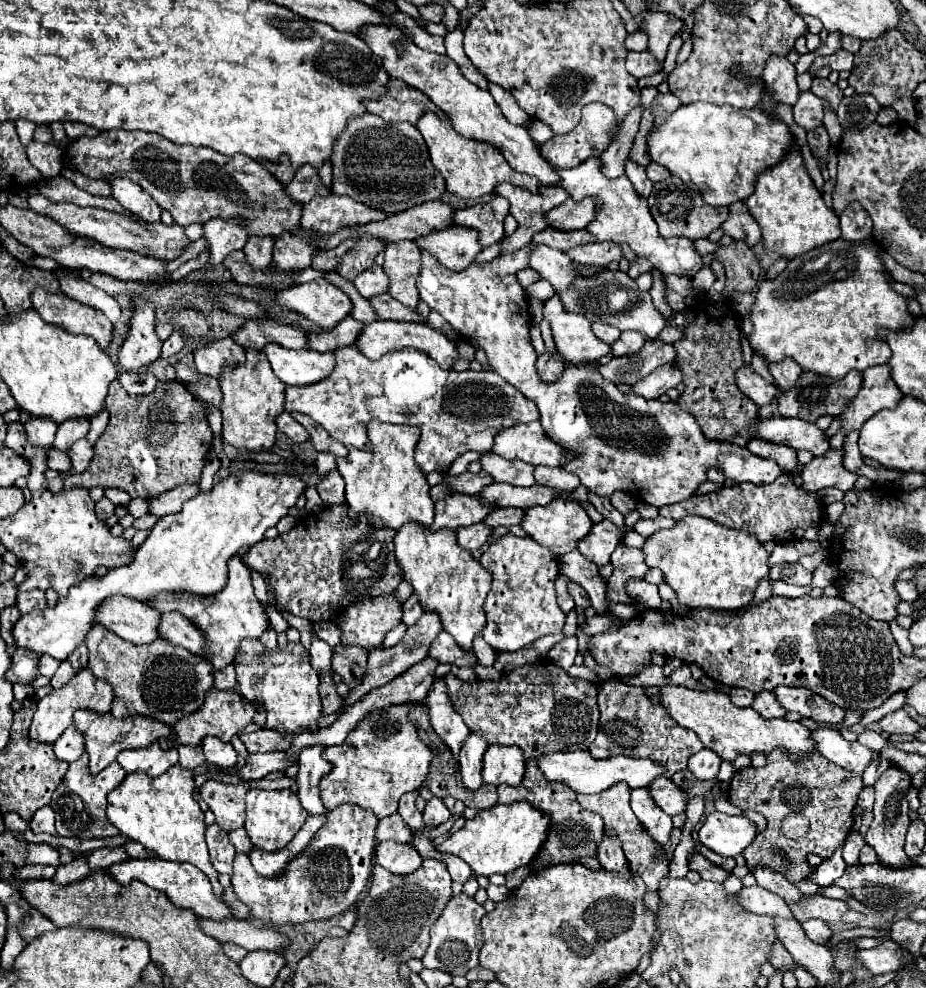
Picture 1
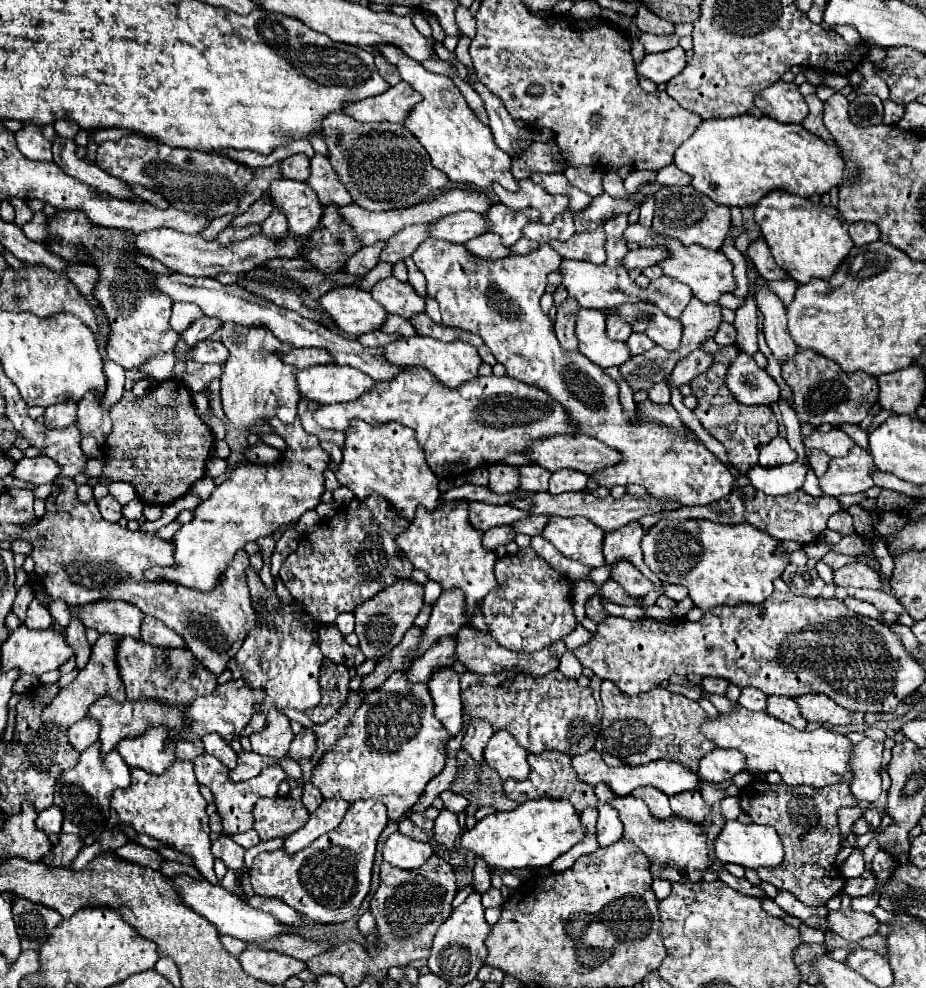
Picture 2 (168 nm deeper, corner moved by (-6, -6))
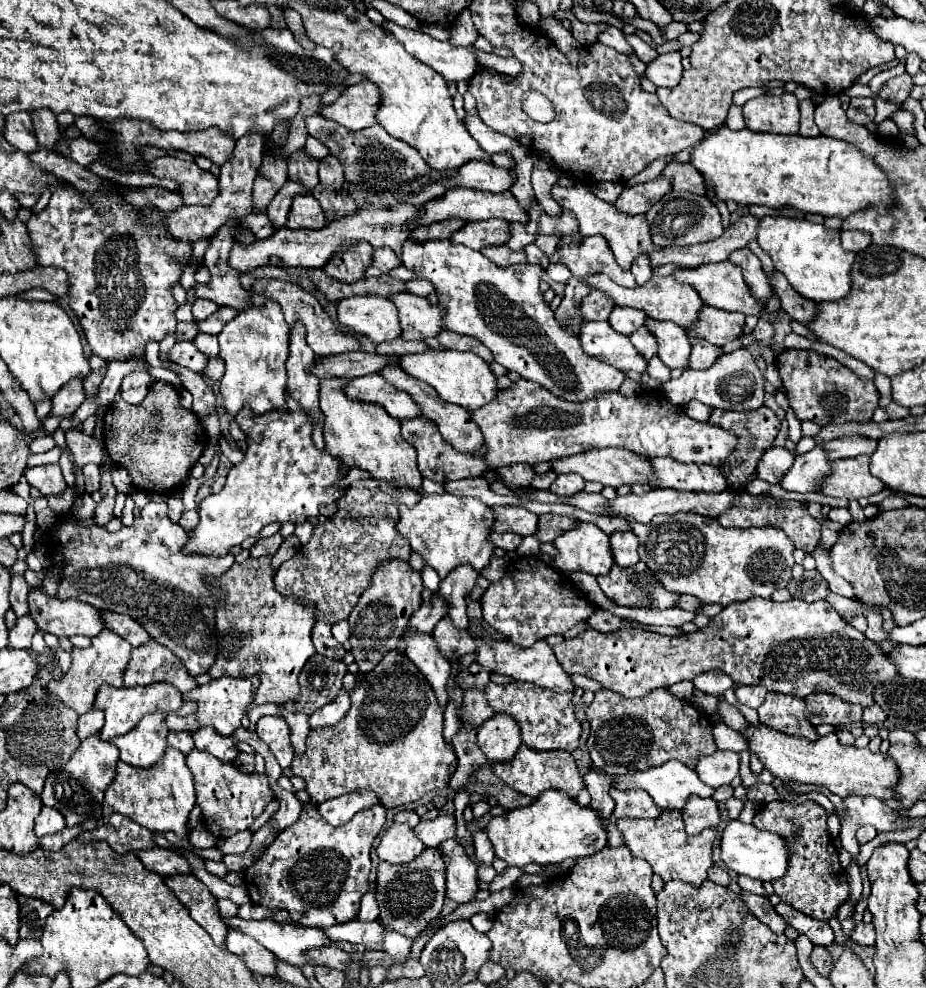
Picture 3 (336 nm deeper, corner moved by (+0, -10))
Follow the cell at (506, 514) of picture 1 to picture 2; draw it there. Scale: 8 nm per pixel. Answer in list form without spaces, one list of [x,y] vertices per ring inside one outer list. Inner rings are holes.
[[[530,515],[530,517],[524,517],[524,519],[520,519],[520,521],[516,521],[514,525],[512,525],[512,529],[516,531],[516,533],[526,533],[526,535],[540,535],[542,533],[542,529],[544,529],[544,525],[546,525],[546,519],[548,517],[544,517],[544,515]]]

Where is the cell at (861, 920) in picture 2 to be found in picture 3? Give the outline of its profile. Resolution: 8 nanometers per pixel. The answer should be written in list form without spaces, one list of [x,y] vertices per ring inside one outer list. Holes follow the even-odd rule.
[[[858,923],[852,931],[852,939],[860,945],[874,945],[876,941],[876,931],[874,931],[874,925],[872,923]]]

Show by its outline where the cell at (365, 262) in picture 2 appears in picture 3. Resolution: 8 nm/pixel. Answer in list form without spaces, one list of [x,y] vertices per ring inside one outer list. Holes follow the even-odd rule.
[[[378,247],[378,249],[374,249],[374,265],[366,271],[366,277],[382,277],[400,265],[402,265],[402,261],[398,259],[398,255],[392,249]]]

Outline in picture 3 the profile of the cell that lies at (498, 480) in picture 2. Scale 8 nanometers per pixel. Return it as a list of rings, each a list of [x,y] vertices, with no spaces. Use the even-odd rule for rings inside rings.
[[[510,465],[510,467],[498,469],[498,477],[508,485],[530,485],[534,475],[536,473],[532,465]]]

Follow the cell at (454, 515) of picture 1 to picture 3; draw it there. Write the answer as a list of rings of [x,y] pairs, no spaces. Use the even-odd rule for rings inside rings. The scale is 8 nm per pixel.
[[[494,507],[496,521],[492,531],[512,531],[522,537],[536,535],[538,531],[538,515],[530,513],[524,507]]]

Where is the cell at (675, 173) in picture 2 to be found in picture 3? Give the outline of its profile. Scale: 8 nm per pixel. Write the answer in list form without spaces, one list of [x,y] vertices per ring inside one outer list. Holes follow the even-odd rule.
[[[672,161],[666,165],[664,169],[666,177],[672,177],[672,187],[676,191],[690,191],[696,195],[706,195],[706,187],[704,187],[704,177],[700,175],[700,171],[690,165],[690,163],[678,163]]]

